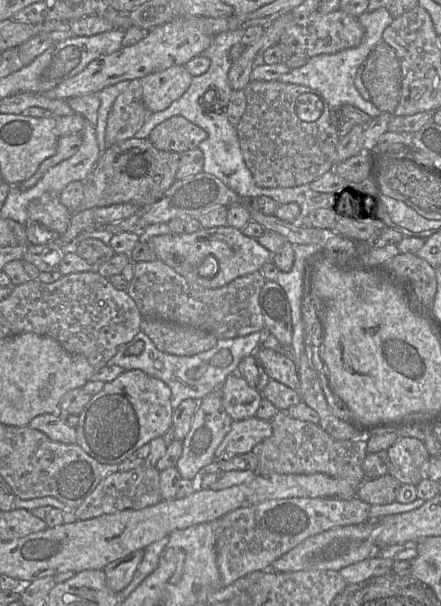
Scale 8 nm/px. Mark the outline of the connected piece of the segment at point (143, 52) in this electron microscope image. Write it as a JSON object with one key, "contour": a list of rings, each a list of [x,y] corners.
{"contour":[[[185,17],[172,20],[148,30],[143,39],[134,45],[123,47],[110,55],[103,55],[90,62],[81,72],[61,82],[53,89],[41,93],[49,99],[68,99],[99,93],[103,88],[124,80],[142,77],[165,70],[174,65],[185,65],[202,54],[212,43],[214,36],[202,33],[194,21]]]}

